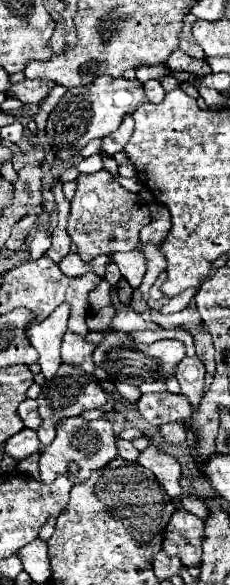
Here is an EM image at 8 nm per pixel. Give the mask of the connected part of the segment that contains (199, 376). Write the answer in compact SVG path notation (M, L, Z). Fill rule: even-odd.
M184 357L176 365L176 379L182 387L182 395L190 401L190 407L196 409L202 401L204 395L204 365L200 363L198 357Z

